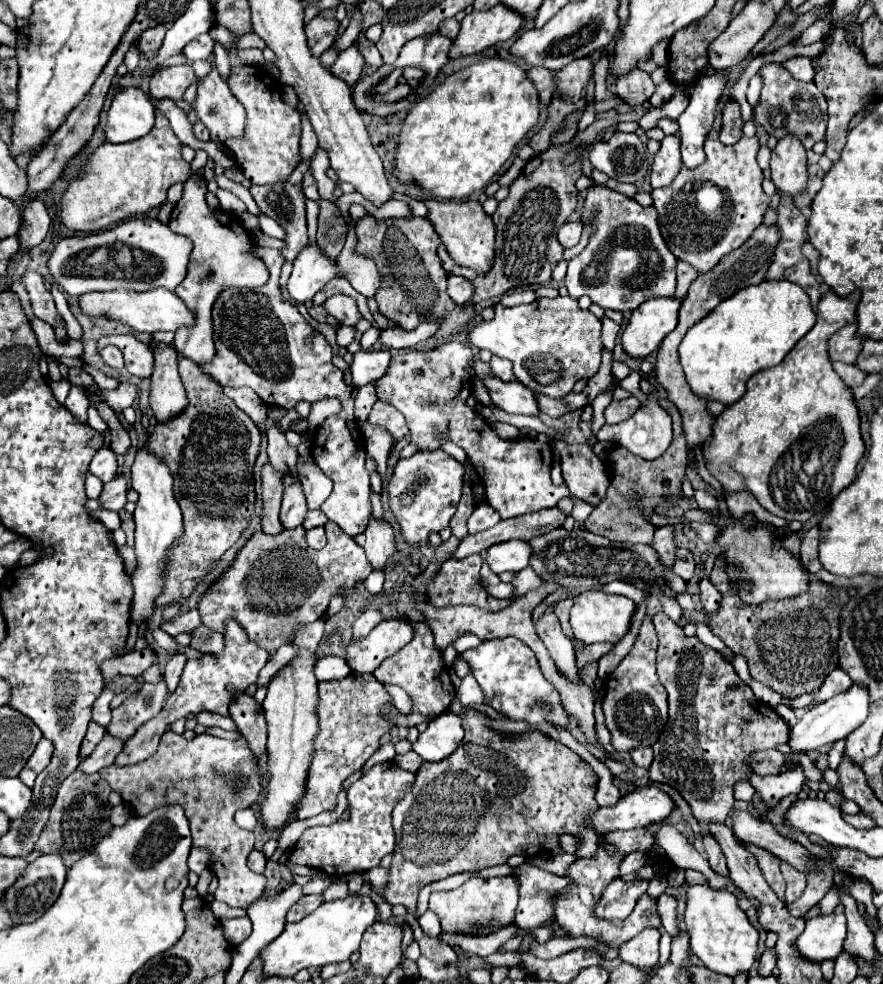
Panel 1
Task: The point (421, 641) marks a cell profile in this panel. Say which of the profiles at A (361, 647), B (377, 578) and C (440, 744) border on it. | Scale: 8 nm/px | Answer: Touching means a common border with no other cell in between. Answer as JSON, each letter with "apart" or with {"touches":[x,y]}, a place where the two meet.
{"A":{"touches":[397,650]},"B":"apart","C":{"touches":[438,715]}}

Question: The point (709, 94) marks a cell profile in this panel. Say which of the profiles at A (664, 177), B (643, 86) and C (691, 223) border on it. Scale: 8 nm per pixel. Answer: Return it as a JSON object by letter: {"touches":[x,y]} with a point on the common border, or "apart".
{"A":{"touches":[680,151]},"B":"apart","C":{"touches":[704,154]}}

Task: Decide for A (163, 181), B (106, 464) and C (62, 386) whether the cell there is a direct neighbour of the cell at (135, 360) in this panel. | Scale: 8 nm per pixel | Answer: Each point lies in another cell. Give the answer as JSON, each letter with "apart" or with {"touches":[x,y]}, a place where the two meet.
{"A":"apart","B":"apart","C":"apart"}

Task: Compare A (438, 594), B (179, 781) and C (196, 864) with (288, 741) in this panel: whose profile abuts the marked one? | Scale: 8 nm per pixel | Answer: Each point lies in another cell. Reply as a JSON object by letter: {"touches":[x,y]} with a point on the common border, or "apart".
{"A":"apart","B":{"touches":[263,794]},"C":"apart"}

